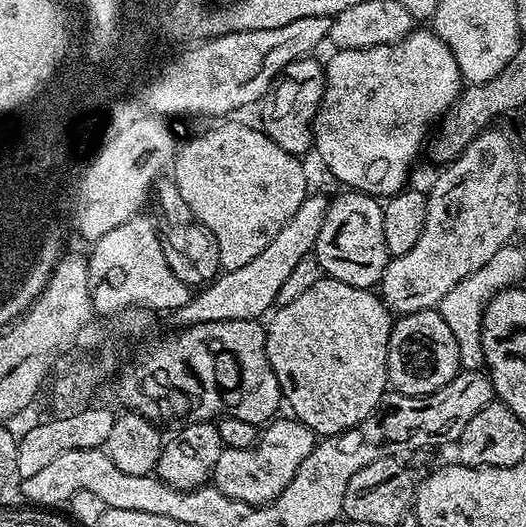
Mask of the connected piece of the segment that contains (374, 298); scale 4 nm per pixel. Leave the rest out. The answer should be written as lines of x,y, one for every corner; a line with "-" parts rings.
321,276
313,288
301,292
290,304
279,306
270,318
271,323
265,326
269,364
277,376
282,401
291,405
290,413
300,422
319,436
340,434
380,409
389,390
387,349
393,314
374,289
362,290
336,278

